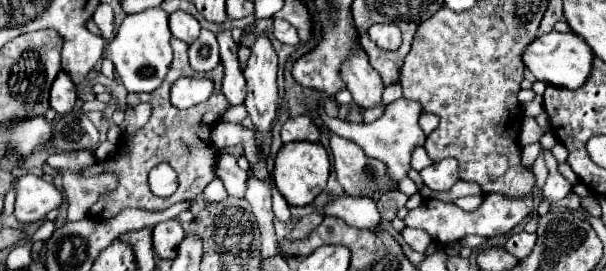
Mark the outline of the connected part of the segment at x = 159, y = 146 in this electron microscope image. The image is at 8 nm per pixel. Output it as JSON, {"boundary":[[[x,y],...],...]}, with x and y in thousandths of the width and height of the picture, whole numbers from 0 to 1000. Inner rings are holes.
{"boundary":[[[284,140],[284,177],[287,177],[287,221],[284,221],[281,266],[274,273],[267,317],[261,317],[248,347],[221,347],[221,354],[215,347],[218,376],[251,376],[254,406],[251,406],[248,450],[231,487],[221,487],[221,494],[208,502],[205,524],[211,531],[211,568],[198,590],[182,583],[175,598],[158,598],[155,613],[139,627],[139,649],[158,649],[158,642],[182,635],[195,657],[195,694],[188,694],[182,716],[175,716],[172,734],[165,738],[167,808],[191,797],[201,768],[274,775],[277,760],[284,760],[290,745],[304,745],[304,738],[317,738],[317,731],[330,723],[333,701],[353,664],[350,590],[356,583],[356,554],[363,554],[363,546],[356,546],[347,524],[347,480],[360,450],[360,435],[370,421],[370,406],[380,391],[376,369],[370,362],[370,347],[363,339],[366,244],[360,244],[353,266],[343,273],[347,295],[353,303],[353,332],[350,332],[347,362],[330,376],[330,384],[320,384],[307,406],[294,406],[281,376],[281,325],[294,288],[307,288],[310,273],[320,273],[320,266],[314,258],[314,236],[307,229],[307,162],[300,148]],[[267,590],[274,590],[294,642],[294,701],[277,731],[261,731],[244,694],[244,635],[257,605],[264,605]]]}

